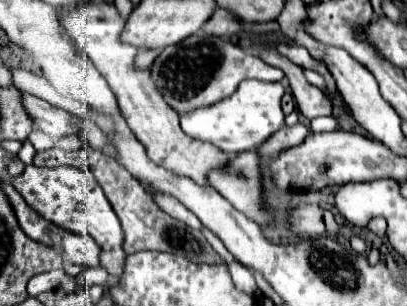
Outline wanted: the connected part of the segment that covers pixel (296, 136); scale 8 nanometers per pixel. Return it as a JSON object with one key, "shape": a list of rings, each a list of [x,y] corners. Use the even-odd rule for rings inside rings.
{"shape":[[[303,124],[283,126],[279,132],[275,132],[275,136],[271,136],[271,138],[269,138],[265,144],[261,144],[255,152],[257,152],[261,158],[275,156],[275,154],[279,154],[281,150],[287,150],[287,148],[291,148],[291,146],[295,146],[295,144],[301,144],[309,132],[311,132],[311,130],[305,128]]]}

